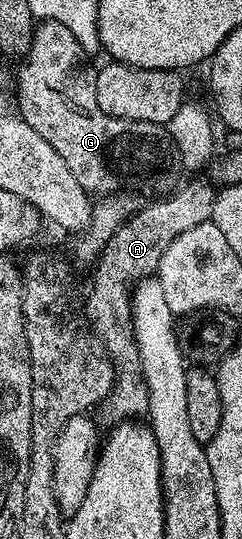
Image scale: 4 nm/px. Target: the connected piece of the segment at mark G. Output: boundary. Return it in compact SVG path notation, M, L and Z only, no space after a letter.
M55 20L41 21L35 27L30 48L16 68L17 111L20 117L64 158L65 165L72 170L73 177L86 193L99 192L99 197L106 198L111 194L125 193L122 192L125 188L151 188L158 192L154 194L173 189L179 183L180 155L167 129L147 120L125 120L104 114L96 102L96 72L93 67L90 69L86 52L87 49L78 41L76 34L68 30L68 26Z

